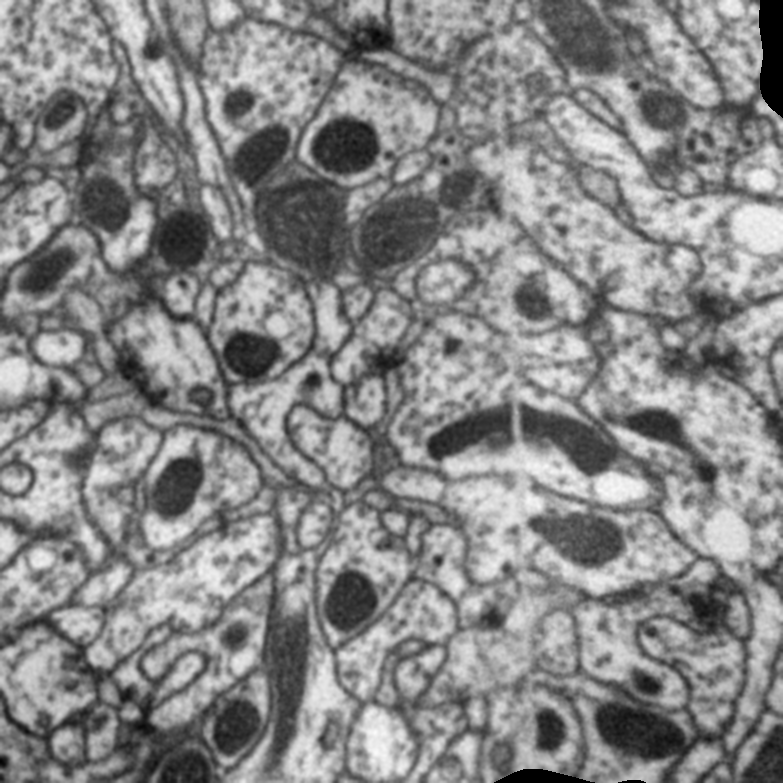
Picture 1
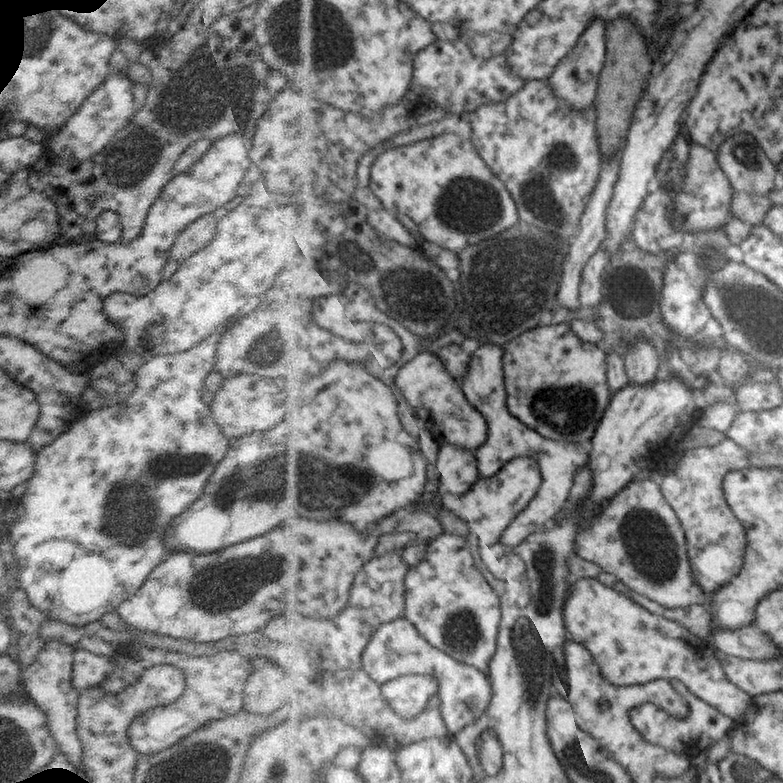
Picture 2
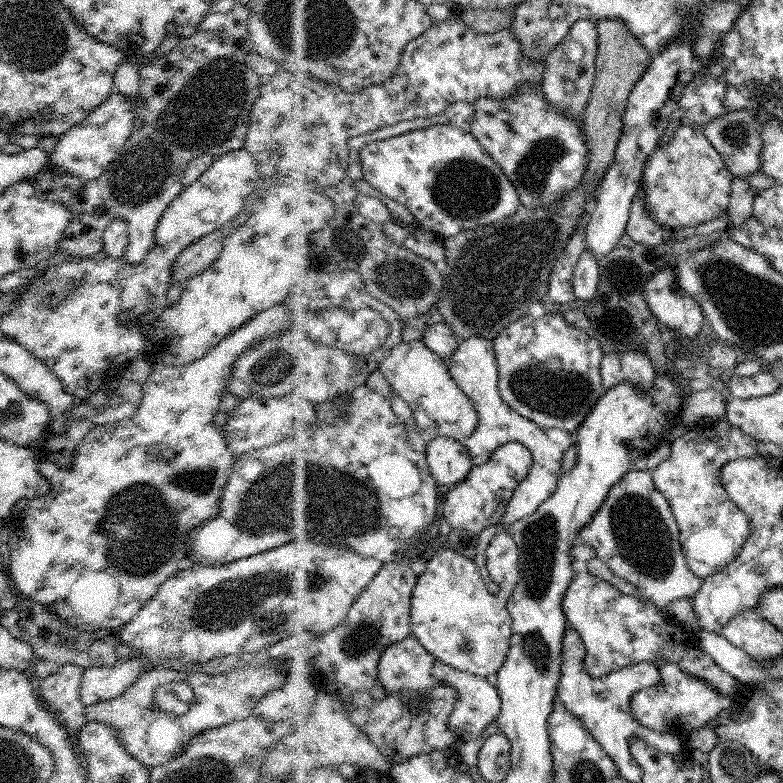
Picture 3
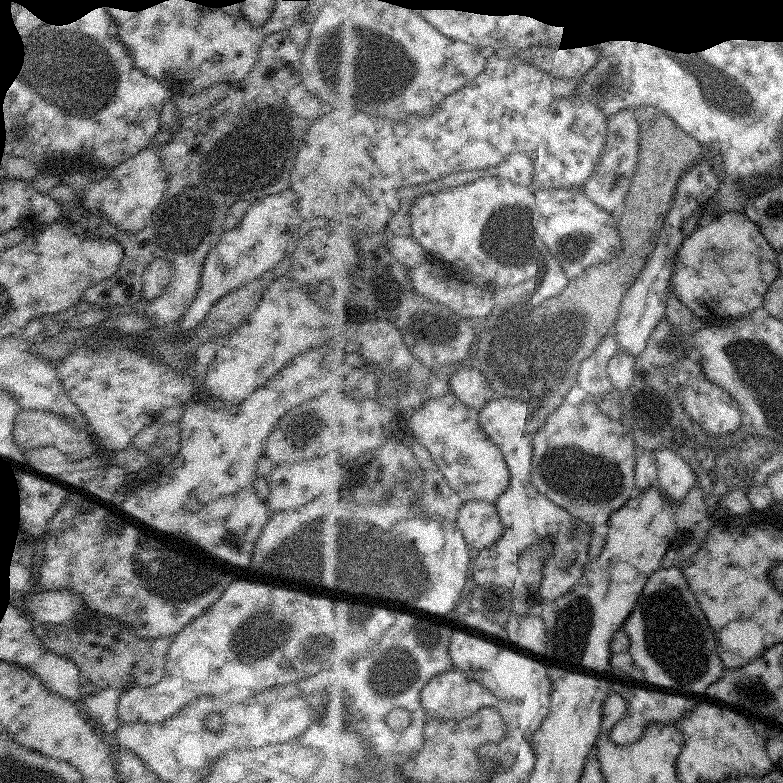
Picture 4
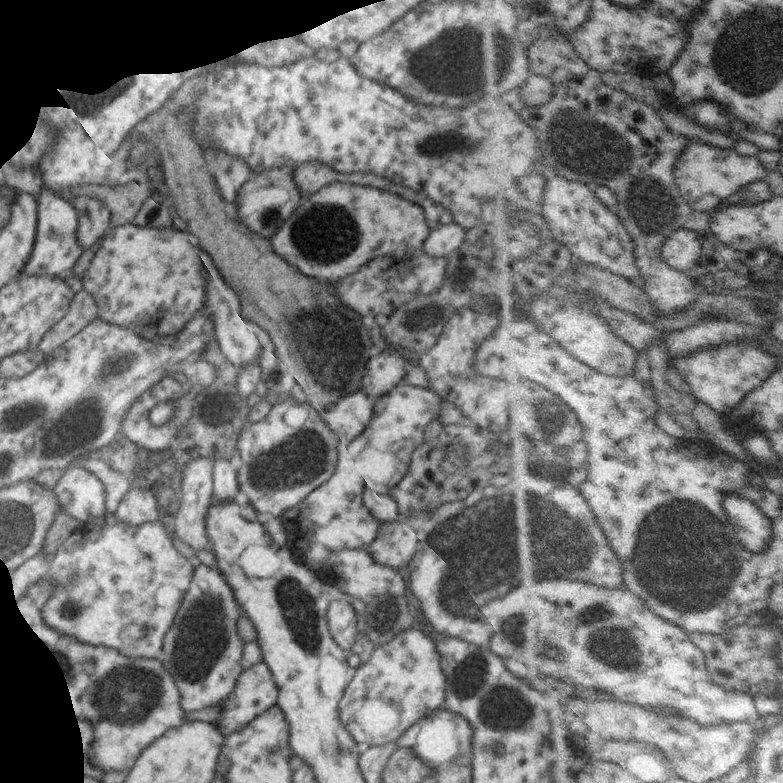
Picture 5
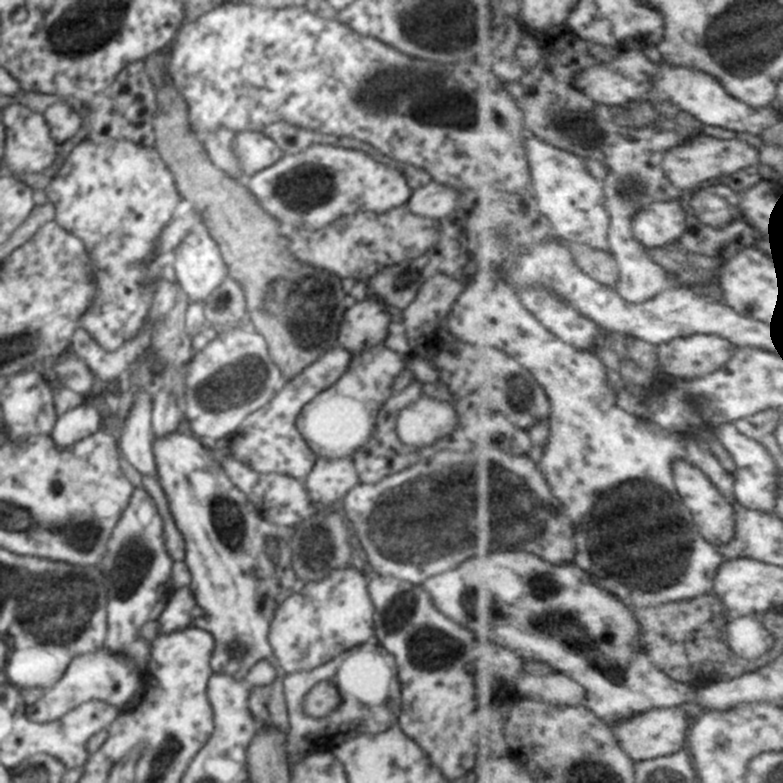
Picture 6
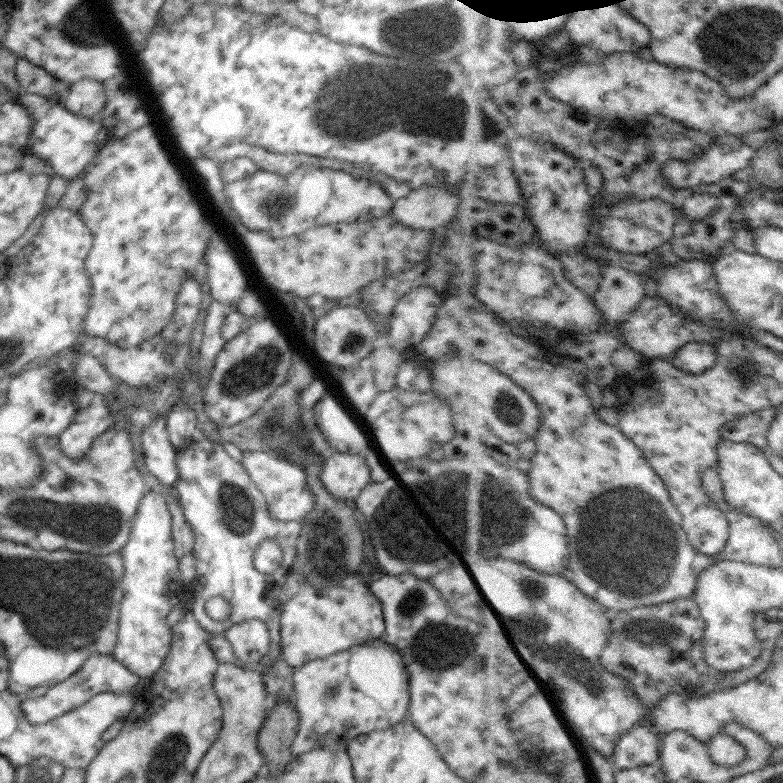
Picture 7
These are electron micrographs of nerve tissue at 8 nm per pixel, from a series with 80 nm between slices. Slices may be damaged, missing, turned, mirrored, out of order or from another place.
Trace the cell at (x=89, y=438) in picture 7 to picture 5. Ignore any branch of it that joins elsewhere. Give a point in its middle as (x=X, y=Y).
(x=138, y=506)

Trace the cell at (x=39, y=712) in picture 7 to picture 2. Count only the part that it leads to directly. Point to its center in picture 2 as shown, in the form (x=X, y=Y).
(x=704, y=726)

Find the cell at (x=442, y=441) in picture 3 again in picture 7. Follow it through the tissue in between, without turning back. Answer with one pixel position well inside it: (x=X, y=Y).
(x=344, y=476)

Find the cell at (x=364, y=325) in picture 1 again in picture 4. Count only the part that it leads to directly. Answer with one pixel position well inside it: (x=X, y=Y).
(x=470, y=464)

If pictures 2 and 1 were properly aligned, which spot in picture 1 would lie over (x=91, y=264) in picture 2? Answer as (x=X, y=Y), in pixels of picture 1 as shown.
(x=707, y=215)

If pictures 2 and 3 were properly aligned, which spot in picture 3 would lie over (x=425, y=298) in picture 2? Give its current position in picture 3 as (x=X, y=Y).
(x=418, y=283)

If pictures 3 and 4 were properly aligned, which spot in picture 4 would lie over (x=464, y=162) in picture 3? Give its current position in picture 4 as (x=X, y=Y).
(x=507, y=210)

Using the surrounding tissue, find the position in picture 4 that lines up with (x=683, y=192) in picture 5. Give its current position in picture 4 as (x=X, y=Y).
(x=157, y=215)

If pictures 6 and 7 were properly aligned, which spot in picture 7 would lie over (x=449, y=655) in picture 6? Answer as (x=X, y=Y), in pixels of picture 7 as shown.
(x=458, y=650)

